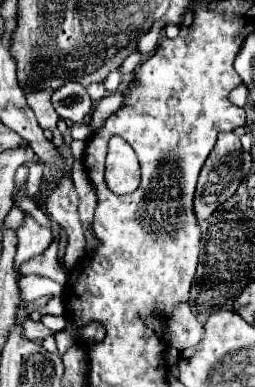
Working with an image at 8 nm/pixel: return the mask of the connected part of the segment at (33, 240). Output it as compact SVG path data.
M24 212L24 222L18 228L18 252L16 252L16 270L22 262L32 256L42 254L52 242L52 232L40 226L30 212Z

